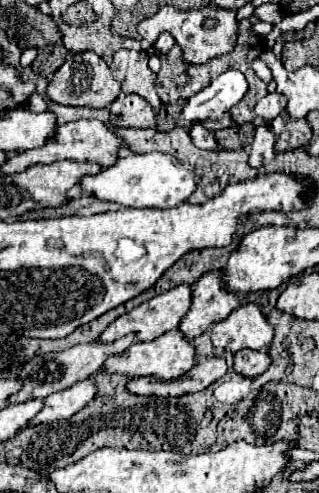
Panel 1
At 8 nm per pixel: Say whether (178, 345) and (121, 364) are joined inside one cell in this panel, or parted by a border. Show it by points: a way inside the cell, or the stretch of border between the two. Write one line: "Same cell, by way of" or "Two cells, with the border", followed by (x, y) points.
Same cell, by way of (172, 342), (141, 360)

